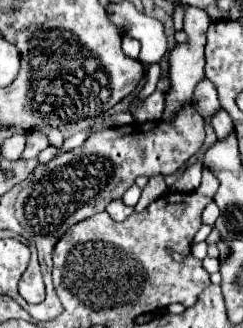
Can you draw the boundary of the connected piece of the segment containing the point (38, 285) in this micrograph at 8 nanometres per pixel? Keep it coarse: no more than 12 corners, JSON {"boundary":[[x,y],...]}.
{"boundary":[[29,242],[29,267],[18,283],[26,301],[44,301],[37,249]]}

